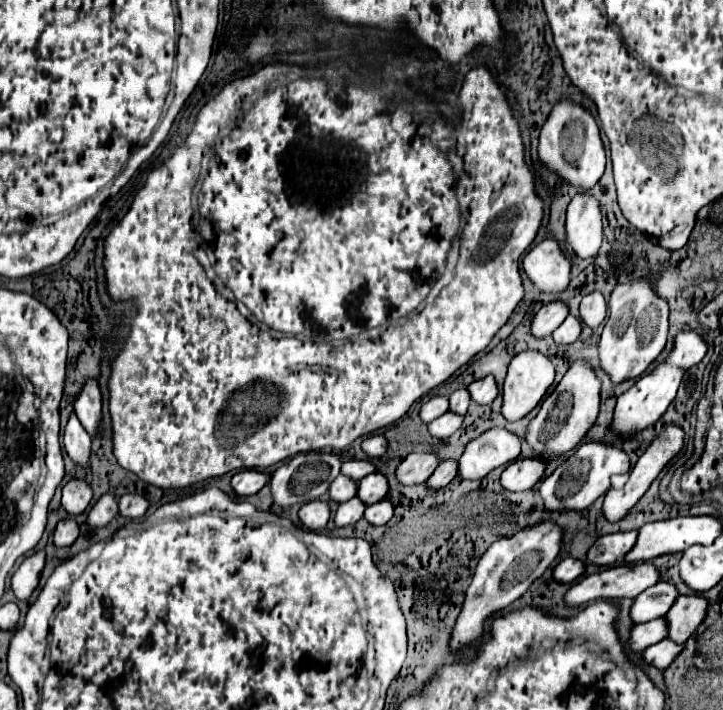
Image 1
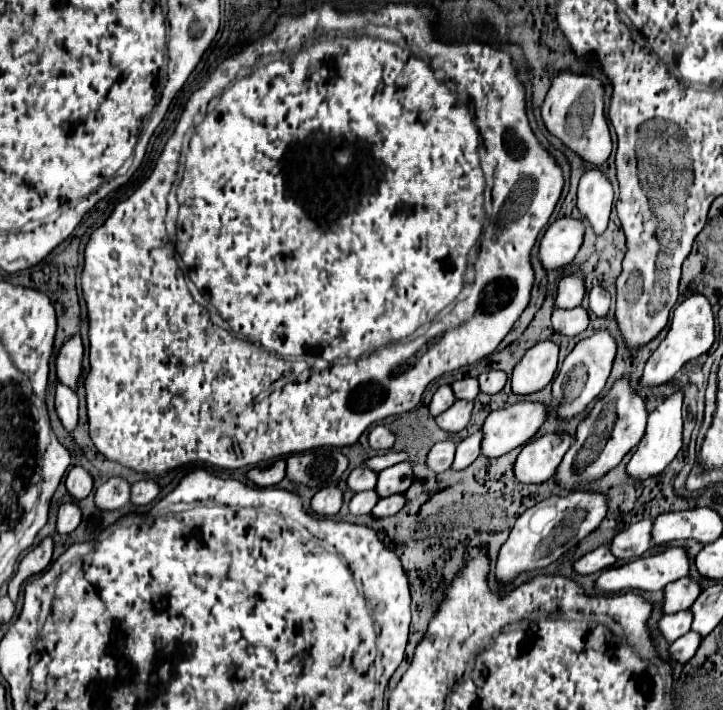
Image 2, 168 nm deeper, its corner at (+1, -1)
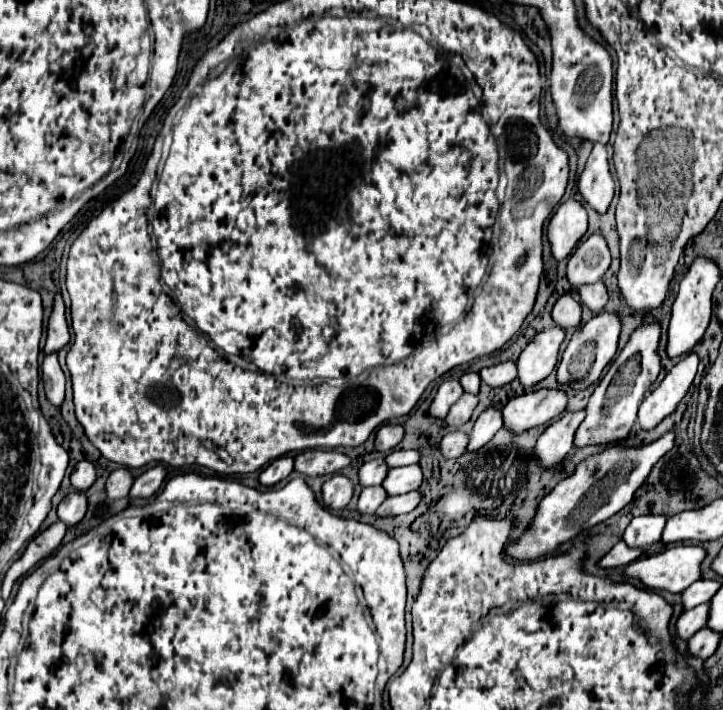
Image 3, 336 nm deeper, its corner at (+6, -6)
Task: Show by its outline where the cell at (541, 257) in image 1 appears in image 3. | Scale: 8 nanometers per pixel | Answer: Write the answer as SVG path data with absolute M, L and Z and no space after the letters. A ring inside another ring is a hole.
M565 201L551 217L547 239L555 261L567 259L587 231L587 211L579 201Z

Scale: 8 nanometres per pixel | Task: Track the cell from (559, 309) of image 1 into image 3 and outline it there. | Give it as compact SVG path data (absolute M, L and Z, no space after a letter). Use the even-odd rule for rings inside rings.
M591 235L579 249L571 255L567 263L565 277L573 289L581 285L589 285L601 279L601 275L609 269L611 255L607 243L601 235Z

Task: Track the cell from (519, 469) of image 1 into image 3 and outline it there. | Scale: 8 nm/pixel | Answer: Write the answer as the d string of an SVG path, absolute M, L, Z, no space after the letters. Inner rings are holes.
M585 411L565 413L559 421L553 421L537 439L535 455L541 469L553 469L573 447L573 435L579 427Z

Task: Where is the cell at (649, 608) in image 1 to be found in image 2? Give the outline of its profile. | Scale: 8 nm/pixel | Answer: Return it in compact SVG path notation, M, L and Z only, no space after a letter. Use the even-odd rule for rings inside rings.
M680 578L664 588L664 614L674 614L688 610L694 604L694 598L702 592L702 586L694 578Z

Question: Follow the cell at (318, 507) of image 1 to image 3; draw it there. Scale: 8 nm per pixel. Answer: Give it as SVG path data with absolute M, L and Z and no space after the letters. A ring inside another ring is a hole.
M333 475L323 483L321 499L325 507L339 511L351 501L351 497L353 497L353 485L345 475Z

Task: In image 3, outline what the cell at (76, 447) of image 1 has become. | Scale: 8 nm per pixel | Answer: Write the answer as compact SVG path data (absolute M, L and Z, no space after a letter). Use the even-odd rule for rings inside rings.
M55 353L49 355L49 357L45 357L45 361L41 365L41 375L43 375L47 399L57 409L61 409L61 405L65 401L65 375L63 375L63 371L59 367L59 361L57 361Z

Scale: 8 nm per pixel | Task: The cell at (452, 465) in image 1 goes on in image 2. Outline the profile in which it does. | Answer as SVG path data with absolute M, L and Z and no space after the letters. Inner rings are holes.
M482 430L464 438L456 448L456 458L452 464L452 470L464 470L480 456L480 444L482 444Z

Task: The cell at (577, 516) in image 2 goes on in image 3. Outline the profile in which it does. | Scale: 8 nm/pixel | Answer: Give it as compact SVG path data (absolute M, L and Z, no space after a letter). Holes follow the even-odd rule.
M665 433L661 439L641 449L609 447L599 455L587 457L587 461L577 465L571 477L557 483L557 487L541 499L535 517L521 533L521 537L507 543L505 555L519 561L539 559L547 553L553 553L565 541L579 537L585 527L595 527L597 523L603 523L619 513L633 499L633 493L643 485L651 467L673 447L673 443L675 435Z

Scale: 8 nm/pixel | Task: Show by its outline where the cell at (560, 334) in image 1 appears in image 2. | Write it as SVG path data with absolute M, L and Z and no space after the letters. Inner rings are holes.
M574 306L572 310L556 308L552 314L552 328L564 336L578 336L588 328L588 310L584 306Z

